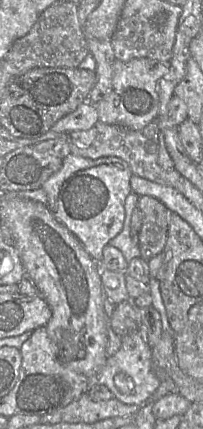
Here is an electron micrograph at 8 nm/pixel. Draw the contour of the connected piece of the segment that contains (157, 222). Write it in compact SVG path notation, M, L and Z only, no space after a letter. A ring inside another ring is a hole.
M140 196L137 208L142 214L138 242L140 258L149 261L164 250L172 212L163 203L150 196Z

